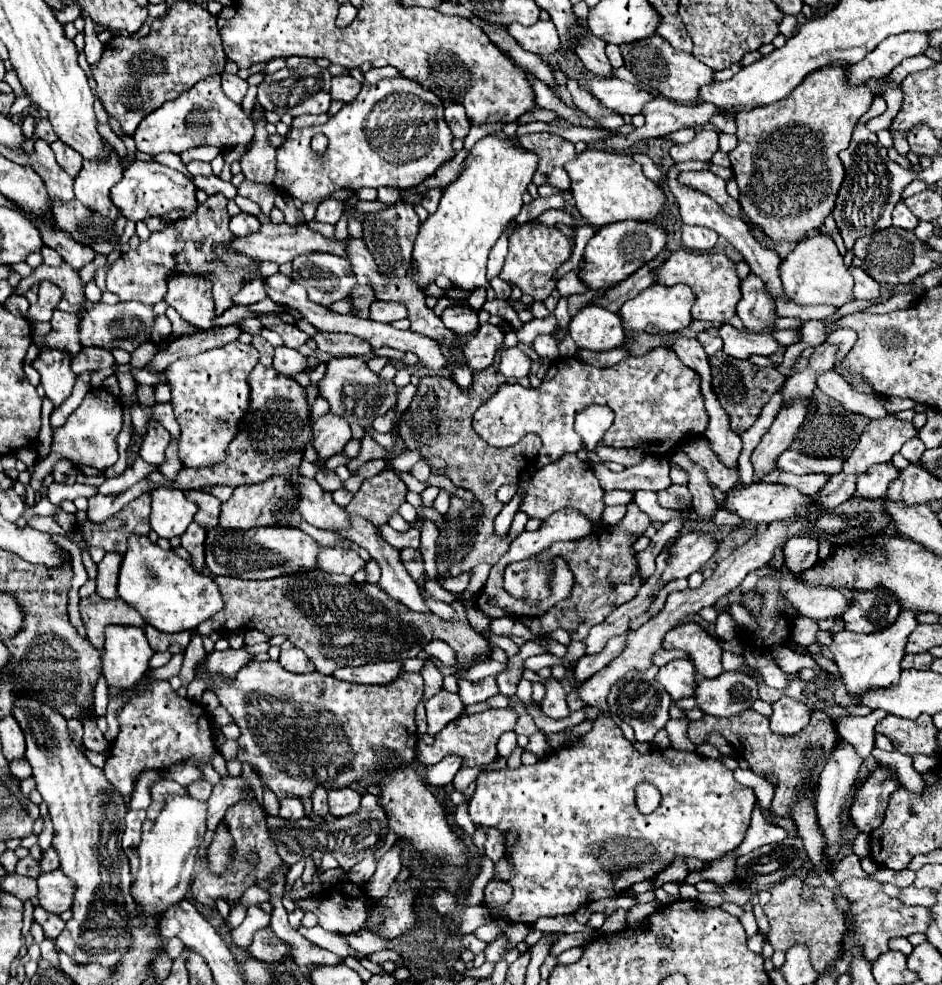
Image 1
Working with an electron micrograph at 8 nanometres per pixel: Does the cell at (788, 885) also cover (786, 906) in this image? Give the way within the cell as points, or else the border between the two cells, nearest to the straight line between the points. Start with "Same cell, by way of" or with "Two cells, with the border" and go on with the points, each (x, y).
Same cell, by way of (784, 896)

